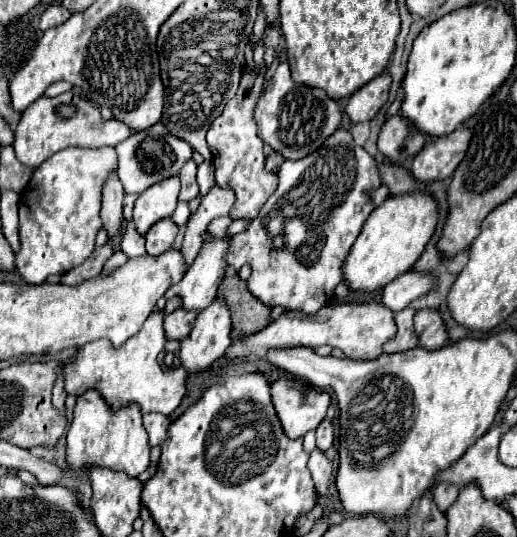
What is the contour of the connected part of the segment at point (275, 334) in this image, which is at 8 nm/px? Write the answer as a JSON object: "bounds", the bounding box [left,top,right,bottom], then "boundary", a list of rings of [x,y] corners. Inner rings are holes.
{"bounds":[225,302,395,360],"boundary":[[[371,302],[371,304],[333,304],[333,306],[323,306],[317,314],[307,314],[301,310],[285,310],[279,320],[273,320],[269,326],[263,330],[243,336],[235,340],[227,352],[225,358],[259,358],[265,360],[267,350],[277,350],[277,348],[297,348],[297,346],[307,346],[307,348],[317,348],[323,344],[329,344],[333,348],[339,348],[345,352],[347,358],[355,360],[373,360],[379,354],[383,354],[383,344],[393,338],[395,332],[395,322],[393,322],[393,312],[385,308],[381,302]]]}

